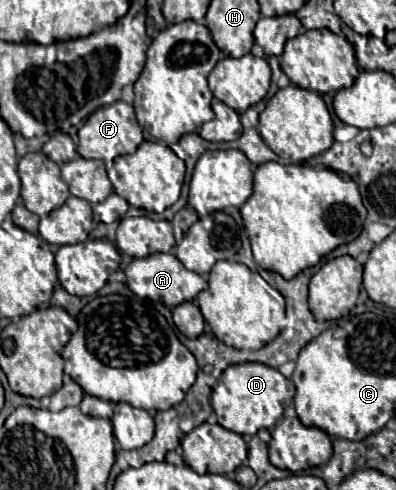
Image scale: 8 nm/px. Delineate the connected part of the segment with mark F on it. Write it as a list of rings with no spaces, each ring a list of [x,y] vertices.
[[[115,101],[107,107],[97,109],[85,120],[85,125],[79,129],[79,143],[77,153],[85,159],[99,159],[99,161],[111,161],[125,153],[135,153],[137,145],[143,141],[143,129],[139,127],[135,119],[135,111],[125,101]]]

